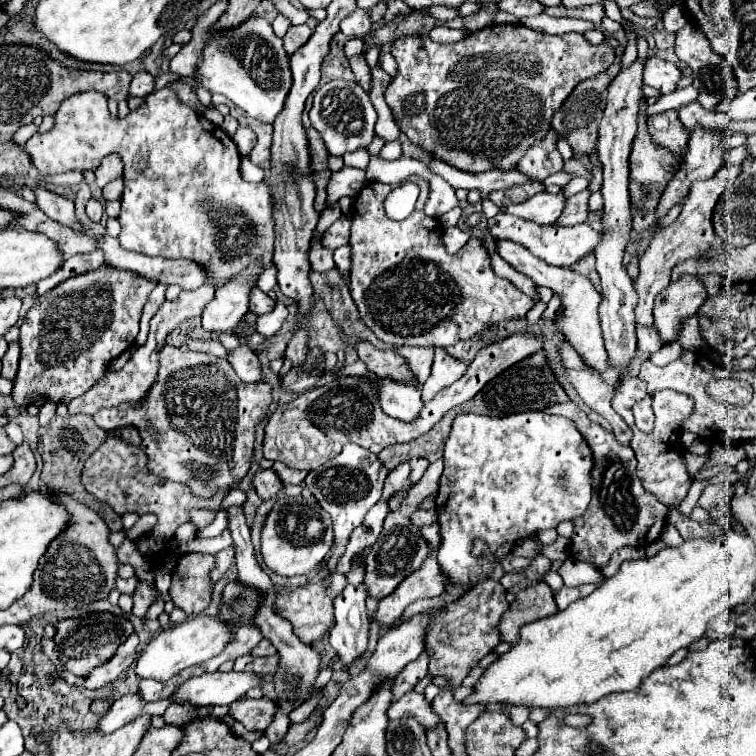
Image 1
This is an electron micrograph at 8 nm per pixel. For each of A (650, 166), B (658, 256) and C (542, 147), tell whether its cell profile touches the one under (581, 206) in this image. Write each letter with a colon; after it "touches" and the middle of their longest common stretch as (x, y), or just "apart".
A: apart
B: apart
C: apart

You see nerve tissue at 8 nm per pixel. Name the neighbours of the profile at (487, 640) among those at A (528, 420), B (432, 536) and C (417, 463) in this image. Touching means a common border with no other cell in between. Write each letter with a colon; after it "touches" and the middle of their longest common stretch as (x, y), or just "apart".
A: touches (480, 581)
B: apart
C: apart

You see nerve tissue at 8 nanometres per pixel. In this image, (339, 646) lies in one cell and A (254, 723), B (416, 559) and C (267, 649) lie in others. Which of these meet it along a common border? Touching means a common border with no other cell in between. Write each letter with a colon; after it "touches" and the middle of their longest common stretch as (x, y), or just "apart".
A: apart
B: touches (365, 590)
C: apart

